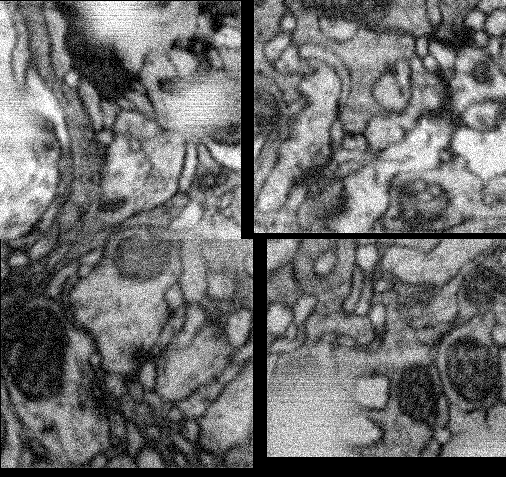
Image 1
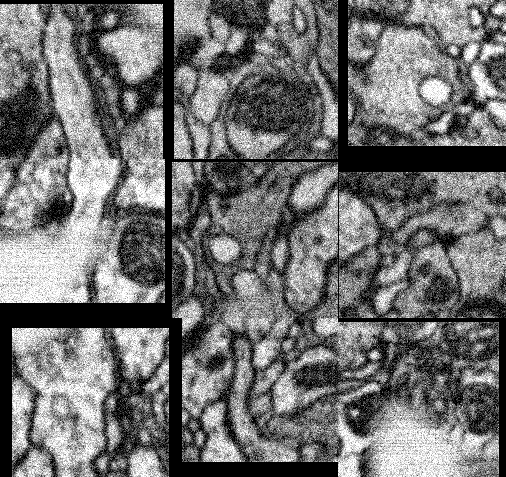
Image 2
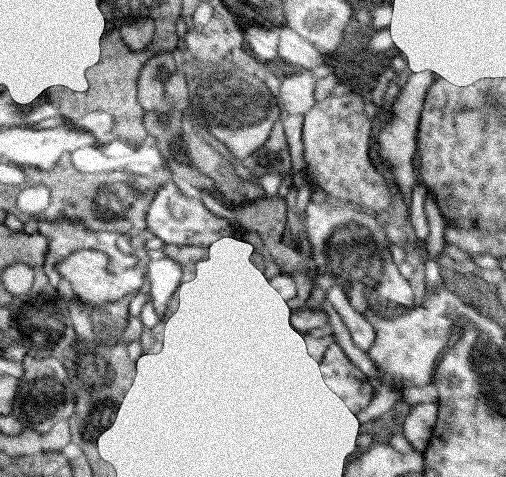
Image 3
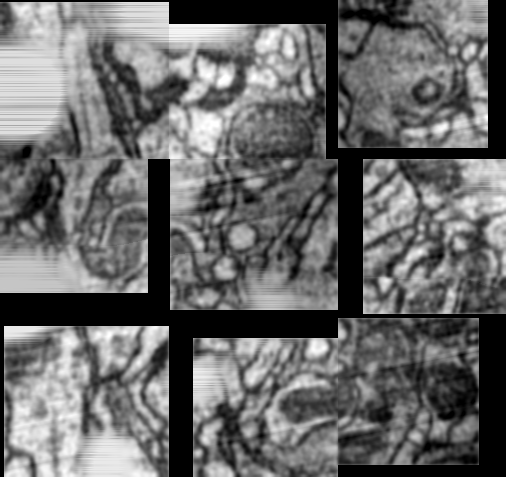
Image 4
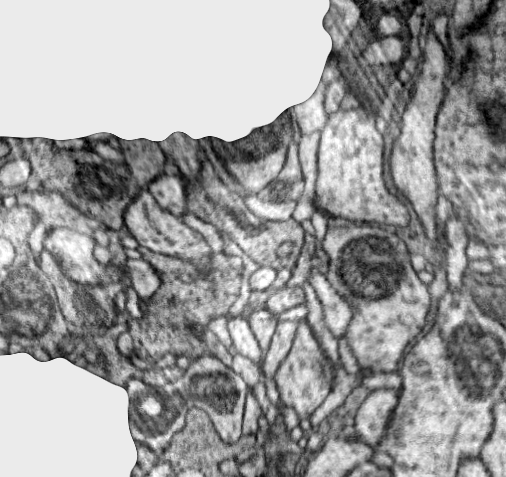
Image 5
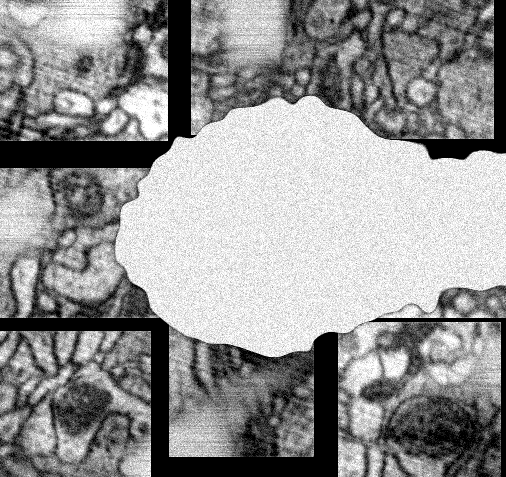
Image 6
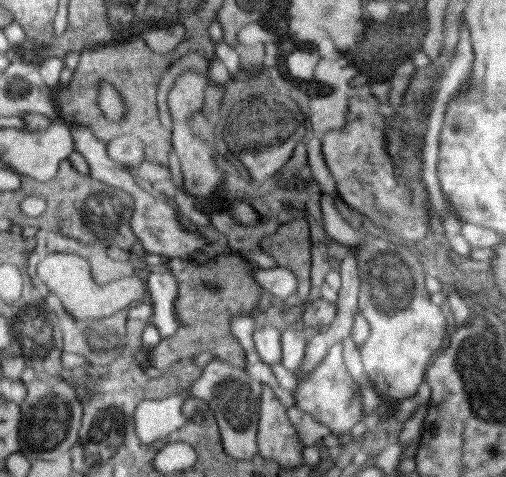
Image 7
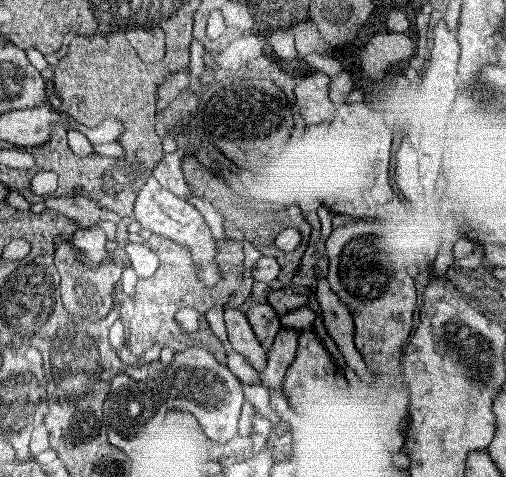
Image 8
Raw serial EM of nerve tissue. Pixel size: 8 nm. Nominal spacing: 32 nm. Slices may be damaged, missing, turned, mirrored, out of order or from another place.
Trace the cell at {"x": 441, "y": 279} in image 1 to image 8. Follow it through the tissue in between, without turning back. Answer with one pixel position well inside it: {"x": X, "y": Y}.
{"x": 91, "y": 242}

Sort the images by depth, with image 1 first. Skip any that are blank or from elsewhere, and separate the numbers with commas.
1, 7, 6, 3, 5, 8, 4, 2

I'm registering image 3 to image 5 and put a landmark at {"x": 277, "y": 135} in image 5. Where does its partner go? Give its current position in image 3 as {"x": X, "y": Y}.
{"x": 260, "y": 114}

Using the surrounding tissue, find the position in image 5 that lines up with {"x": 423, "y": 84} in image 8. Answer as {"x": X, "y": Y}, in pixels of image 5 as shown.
{"x": 413, "y": 86}

